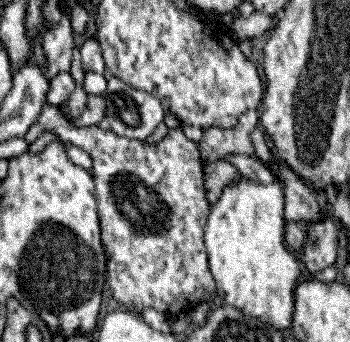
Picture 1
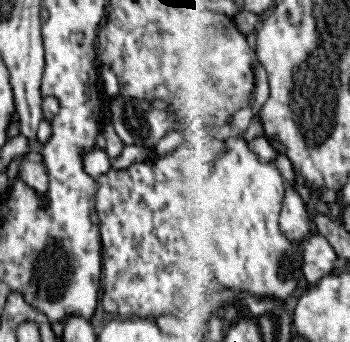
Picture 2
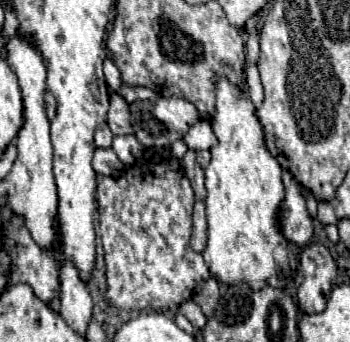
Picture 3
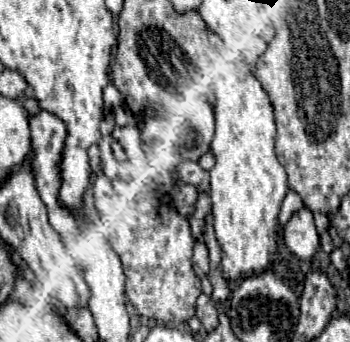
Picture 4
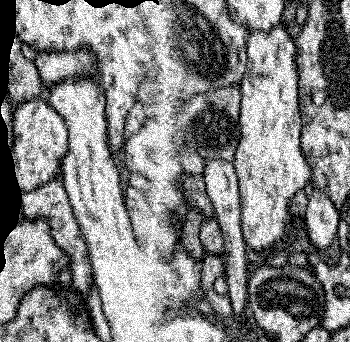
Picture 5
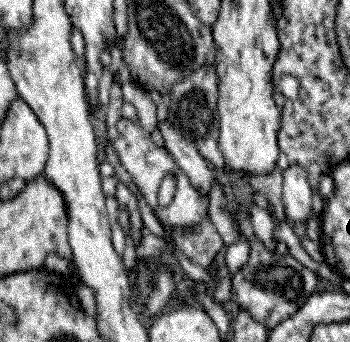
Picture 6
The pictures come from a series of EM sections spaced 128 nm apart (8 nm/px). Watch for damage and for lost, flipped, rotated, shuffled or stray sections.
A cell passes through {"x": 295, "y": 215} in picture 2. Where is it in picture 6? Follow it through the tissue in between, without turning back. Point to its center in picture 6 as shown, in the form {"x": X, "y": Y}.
{"x": 297, "y": 200}

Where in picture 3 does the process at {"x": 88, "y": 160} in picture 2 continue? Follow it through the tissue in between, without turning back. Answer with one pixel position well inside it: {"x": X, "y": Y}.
{"x": 106, "y": 162}

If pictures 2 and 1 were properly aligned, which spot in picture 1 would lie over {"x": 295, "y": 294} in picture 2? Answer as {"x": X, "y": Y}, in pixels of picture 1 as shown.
{"x": 295, "y": 301}

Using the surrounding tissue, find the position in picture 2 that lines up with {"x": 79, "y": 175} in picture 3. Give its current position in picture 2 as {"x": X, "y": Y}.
{"x": 79, "y": 182}

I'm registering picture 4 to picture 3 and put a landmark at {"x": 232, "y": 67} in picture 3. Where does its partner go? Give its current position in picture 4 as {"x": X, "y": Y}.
{"x": 235, "y": 79}

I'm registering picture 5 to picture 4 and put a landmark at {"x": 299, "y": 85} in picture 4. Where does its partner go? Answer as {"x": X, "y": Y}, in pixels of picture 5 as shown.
{"x": 323, "y": 80}

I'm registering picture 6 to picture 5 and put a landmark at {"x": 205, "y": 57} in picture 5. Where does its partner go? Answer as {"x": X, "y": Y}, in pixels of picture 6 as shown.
{"x": 176, "y": 51}

